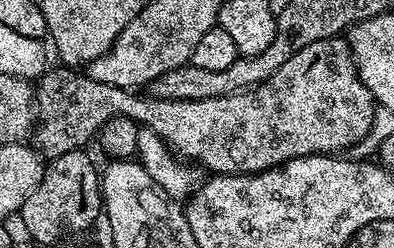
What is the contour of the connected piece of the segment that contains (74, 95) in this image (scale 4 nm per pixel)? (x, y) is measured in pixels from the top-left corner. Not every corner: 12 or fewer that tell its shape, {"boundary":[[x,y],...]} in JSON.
{"boundary":[[340,36],[251,90],[158,100],[48,68],[34,146],[109,119],[212,174],[351,151],[378,109]]}

